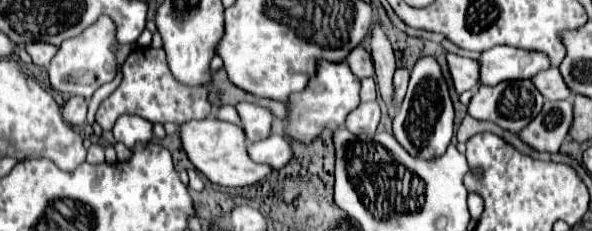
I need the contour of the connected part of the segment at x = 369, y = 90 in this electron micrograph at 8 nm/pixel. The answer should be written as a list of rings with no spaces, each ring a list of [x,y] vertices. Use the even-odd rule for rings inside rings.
[[[373,78],[361,80],[361,102],[369,102],[377,98],[377,84]]]

